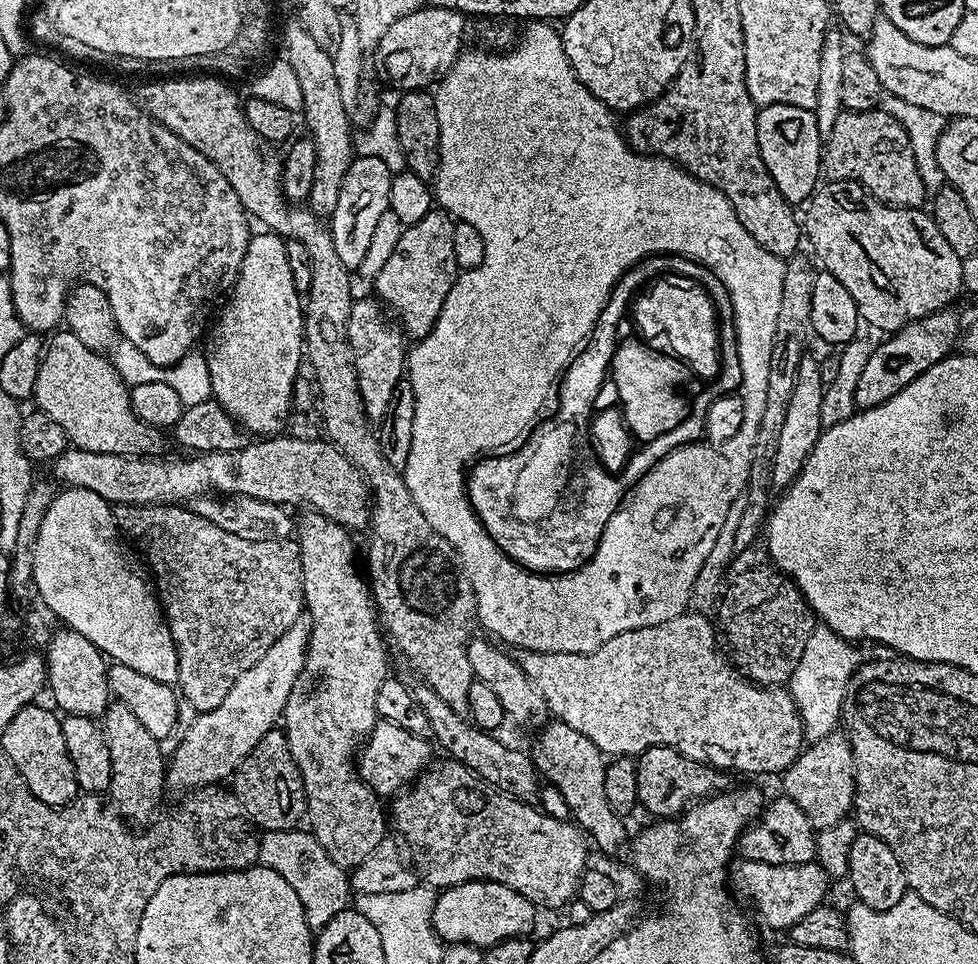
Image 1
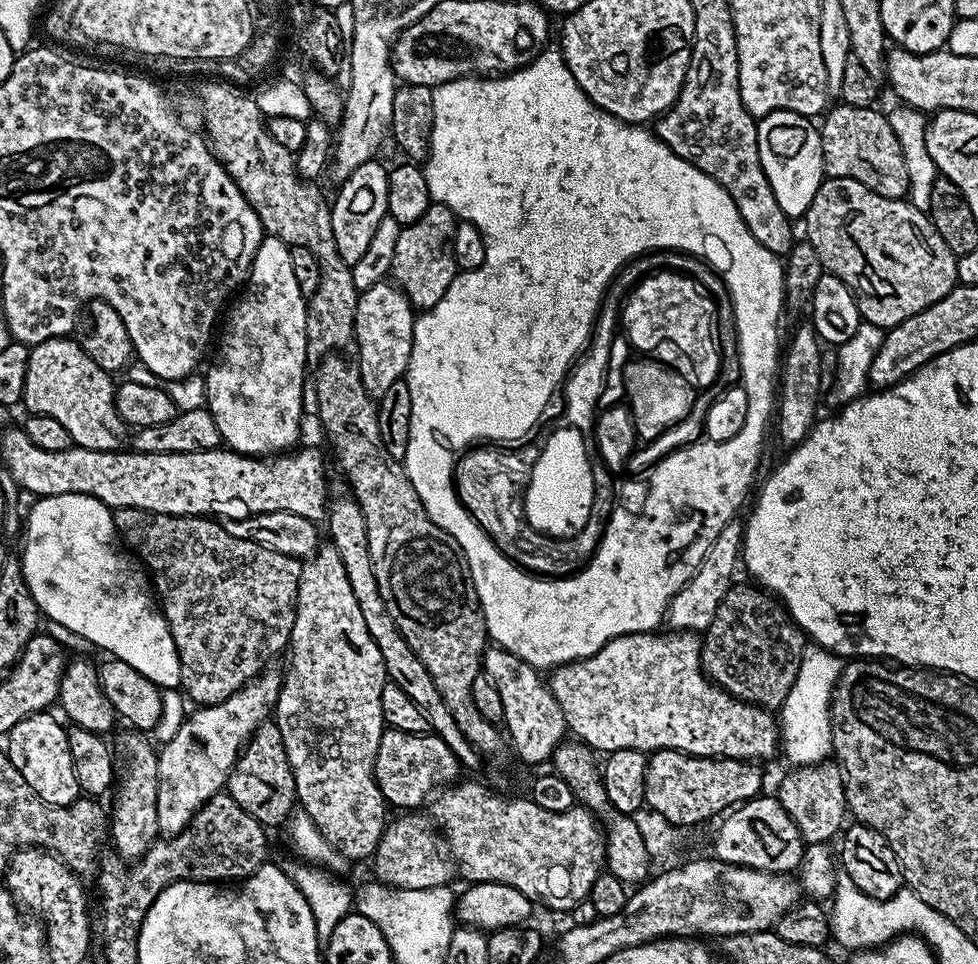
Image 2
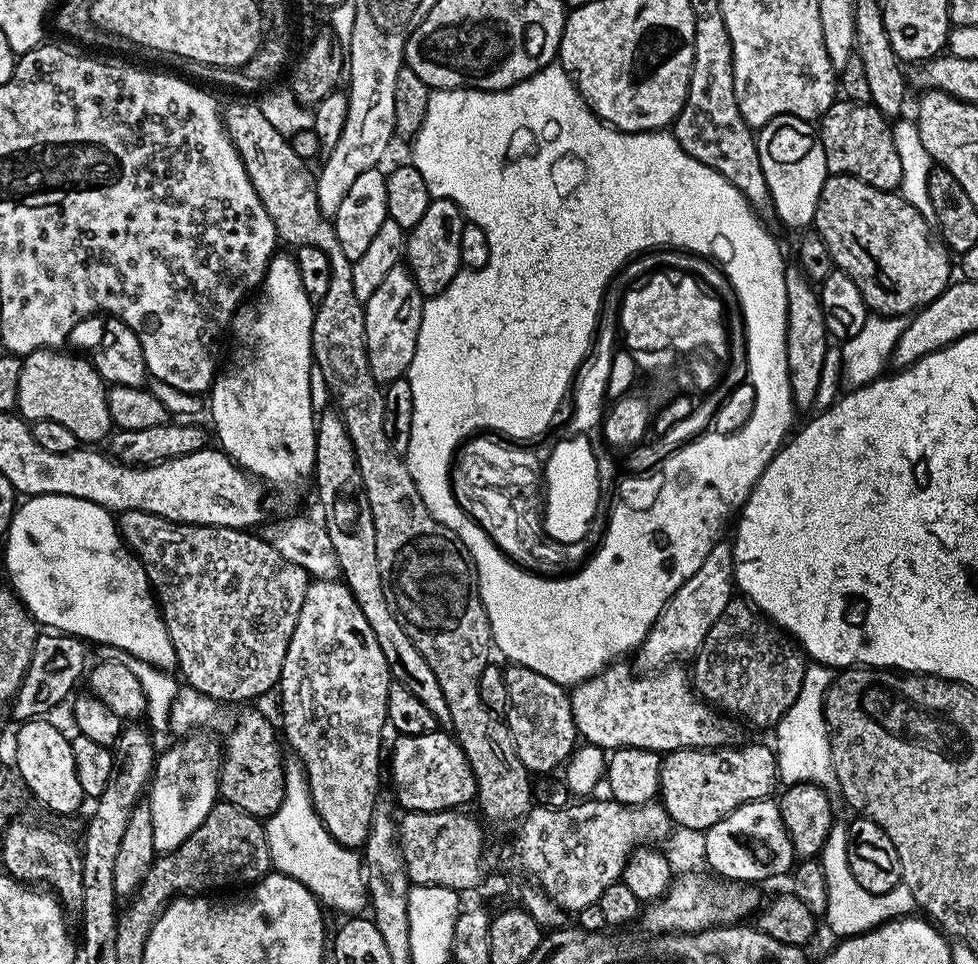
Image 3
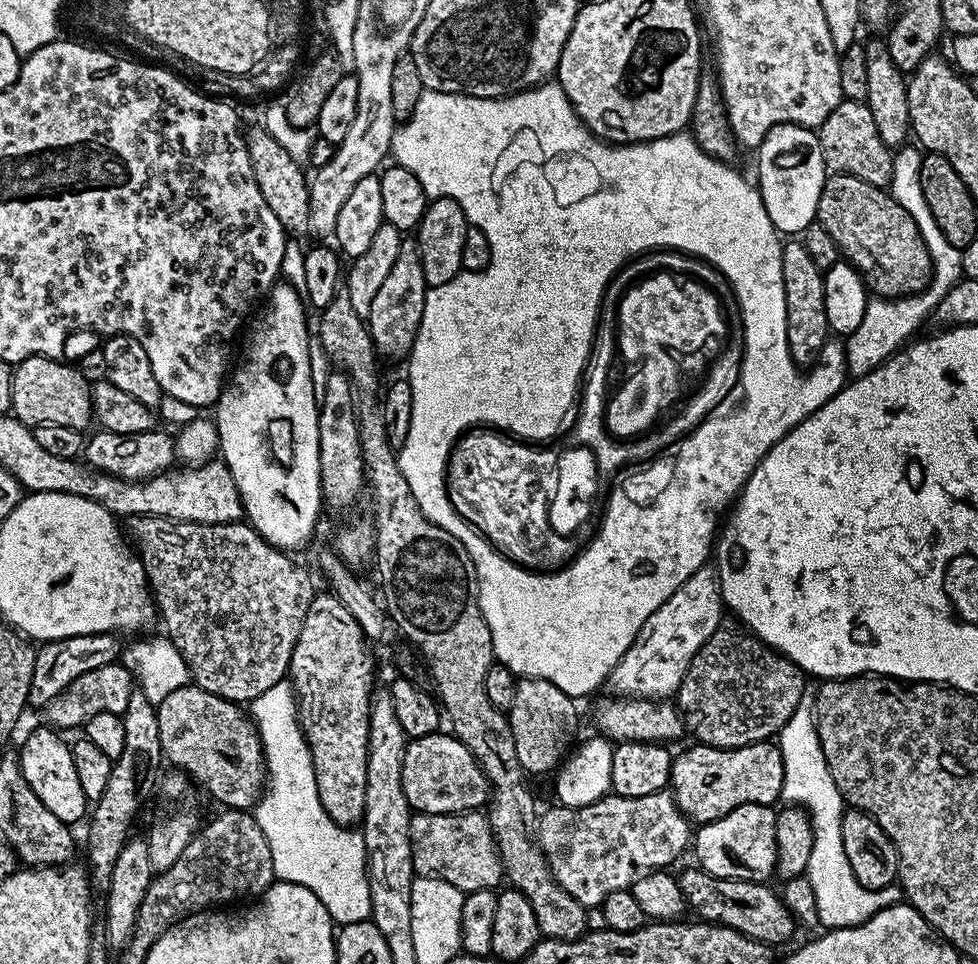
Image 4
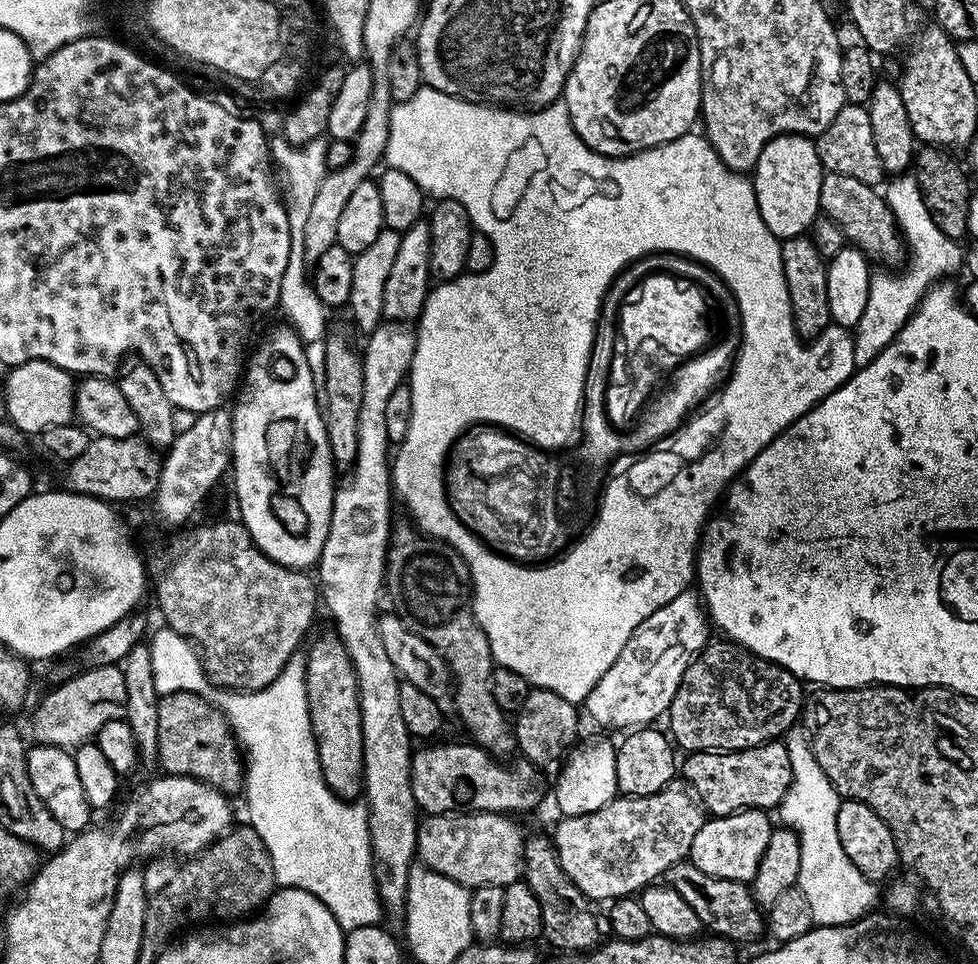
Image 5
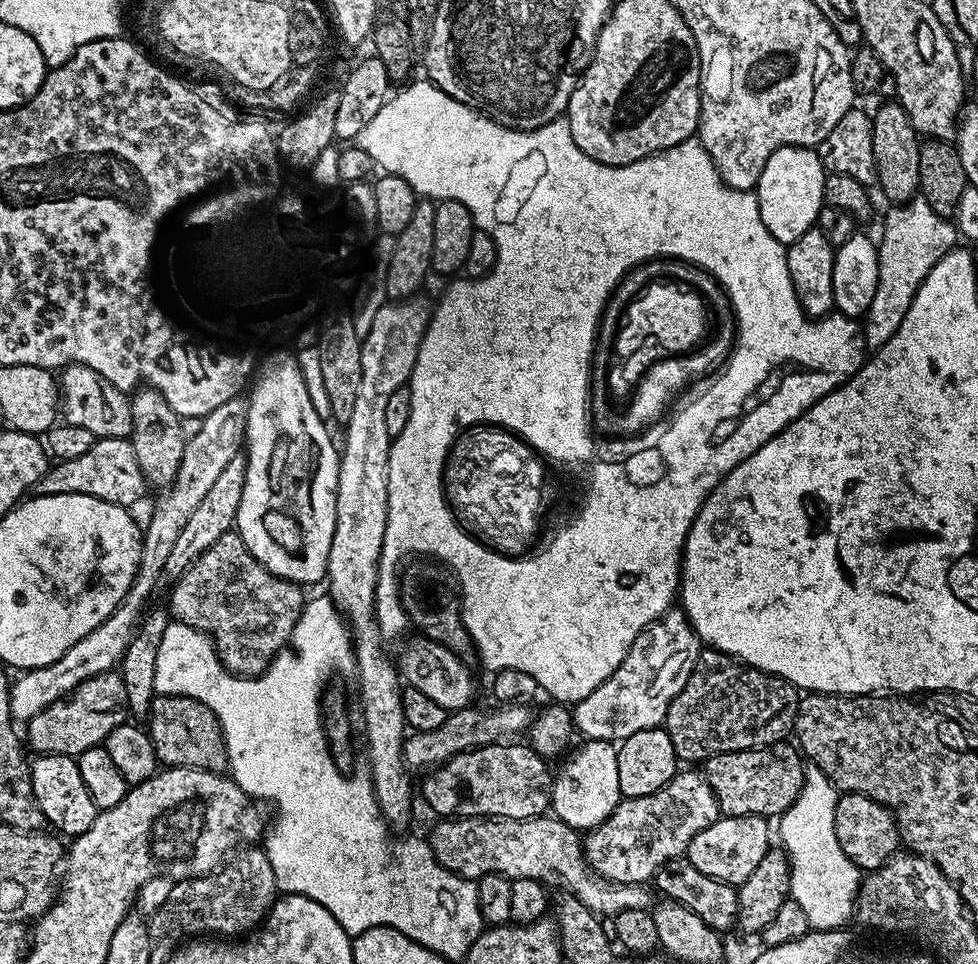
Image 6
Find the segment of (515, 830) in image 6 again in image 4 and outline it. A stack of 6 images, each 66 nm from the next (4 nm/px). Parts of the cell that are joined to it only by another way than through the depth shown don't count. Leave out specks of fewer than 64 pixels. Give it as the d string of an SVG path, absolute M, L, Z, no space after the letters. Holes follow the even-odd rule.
M480 810L413 815L410 822L410 850L417 877L429 876L430 879L450 882L451 886L465 894L487 888L499 889L505 879L496 836L488 824L487 815Z

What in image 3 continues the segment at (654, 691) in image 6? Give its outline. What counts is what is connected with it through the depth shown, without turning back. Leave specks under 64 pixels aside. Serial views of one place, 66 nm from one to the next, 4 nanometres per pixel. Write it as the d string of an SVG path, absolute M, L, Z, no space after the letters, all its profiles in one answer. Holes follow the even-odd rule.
M719 540L702 558L702 566L694 570L691 578L666 602L662 614L654 622L648 637L635 649L635 667L641 673L652 674L671 665L679 656L691 657L700 648L700 643L710 634L710 626L718 622L722 610L734 599L732 579L732 545L729 541Z

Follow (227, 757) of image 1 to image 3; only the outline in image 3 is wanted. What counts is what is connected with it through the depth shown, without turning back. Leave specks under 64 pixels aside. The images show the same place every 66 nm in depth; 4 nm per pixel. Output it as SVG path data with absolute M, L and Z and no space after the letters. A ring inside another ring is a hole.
M189 734L156 757L152 783L146 789L146 803L150 822L154 822L154 850L158 854L178 850L206 822L206 814L218 802L222 748L204 735L208 734Z

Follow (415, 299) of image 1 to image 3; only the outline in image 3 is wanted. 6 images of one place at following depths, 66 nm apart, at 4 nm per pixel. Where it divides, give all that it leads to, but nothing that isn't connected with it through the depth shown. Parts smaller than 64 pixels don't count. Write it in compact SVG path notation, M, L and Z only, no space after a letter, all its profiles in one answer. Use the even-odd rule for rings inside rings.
M433 198L428 203L426 214L422 214L422 222L414 226L404 241L404 260L412 271L412 277L425 297L437 296L455 276L462 271L458 246L462 239L462 230L466 217L459 206L452 200Z

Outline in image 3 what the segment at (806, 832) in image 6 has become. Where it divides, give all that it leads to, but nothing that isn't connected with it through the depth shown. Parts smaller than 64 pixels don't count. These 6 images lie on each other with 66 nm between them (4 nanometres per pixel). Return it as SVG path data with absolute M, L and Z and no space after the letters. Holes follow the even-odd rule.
M815 662L804 669L802 690L798 690L798 698L794 698L794 706L786 710L780 723L775 725L776 771L781 785L818 784L828 790L836 784L836 771L832 769L832 751L828 727L824 721L824 695L832 685L833 669ZM840 822L833 823L818 861L826 882L826 908L823 919L828 920L828 928L836 938L870 932L879 924L897 920L899 916L911 916L917 911L914 894L910 894L910 886L903 882L894 886L894 890L886 890L886 894L870 894L870 890L862 890L862 886L858 886L858 878L854 878L850 870L846 828L843 823L841 825Z

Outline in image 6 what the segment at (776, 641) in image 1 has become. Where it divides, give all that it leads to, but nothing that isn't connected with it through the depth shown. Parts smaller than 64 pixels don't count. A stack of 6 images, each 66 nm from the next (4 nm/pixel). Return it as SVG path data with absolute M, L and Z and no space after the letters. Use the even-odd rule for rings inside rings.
M704 650L701 651L700 660L694 666L686 686L676 695L674 702L670 702L670 710L662 727L670 734L670 742L674 742L677 761L703 762L718 754L745 752L751 748L767 748L781 743L787 737L784 735L793 731L801 699L796 685L781 676L771 676L768 672L752 668L743 660L727 656L725 652Z

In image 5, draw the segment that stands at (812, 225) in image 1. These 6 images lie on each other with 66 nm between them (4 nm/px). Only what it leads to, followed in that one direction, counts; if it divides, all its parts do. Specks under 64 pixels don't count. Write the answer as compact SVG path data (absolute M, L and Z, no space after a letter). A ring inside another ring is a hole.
M825 171L822 178L822 186L820 187L820 212L829 216L834 222L838 222L838 226L842 230L845 241L851 247L860 249L869 261L876 262L881 260L881 265L896 266L901 263L900 259L905 259L906 244L900 235L900 230L896 226L896 219L892 211L888 209L888 202L883 195L877 191L875 187L866 182L858 182L858 178L846 178L846 174L838 174L837 172Z

